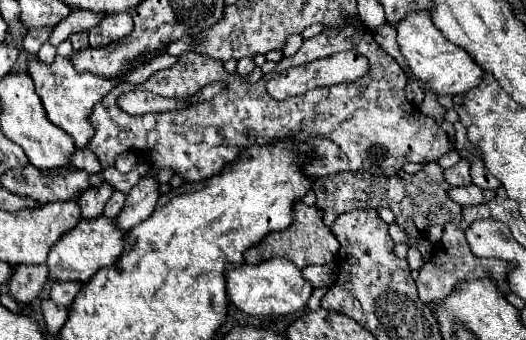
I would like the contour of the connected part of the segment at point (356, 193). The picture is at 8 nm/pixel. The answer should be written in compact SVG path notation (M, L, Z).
M426 162L420 172L408 174L404 170L398 170L392 176L370 176L370 172L354 174L354 172L342 172L328 178L320 178L314 182L316 192L316 206L324 212L324 224L332 228L334 220L338 218L338 212L350 212L356 208L380 208L386 206L394 212L396 224L404 228L410 250L408 250L408 264L412 270L420 270L420 242L424 240L424 234L432 226L446 226L450 220L462 220L462 206L452 202L448 196L450 184L444 180L444 168L438 162Z

